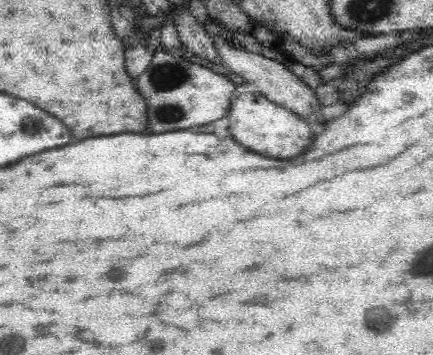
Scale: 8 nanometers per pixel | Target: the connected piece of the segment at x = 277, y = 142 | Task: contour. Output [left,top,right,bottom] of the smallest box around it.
[228,89,313,158]

